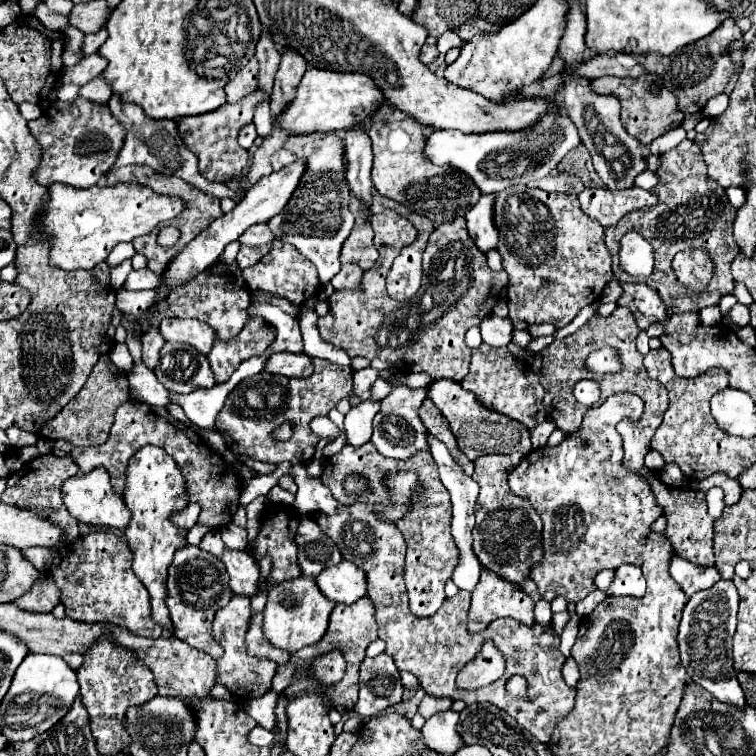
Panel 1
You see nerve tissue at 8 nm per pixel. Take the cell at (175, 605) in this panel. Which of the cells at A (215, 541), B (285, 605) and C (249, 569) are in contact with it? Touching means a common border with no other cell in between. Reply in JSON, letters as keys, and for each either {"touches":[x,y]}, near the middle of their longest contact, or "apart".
{"A":{"touches":[208,551]},"B":"apart","C":{"touches":[227,574]}}

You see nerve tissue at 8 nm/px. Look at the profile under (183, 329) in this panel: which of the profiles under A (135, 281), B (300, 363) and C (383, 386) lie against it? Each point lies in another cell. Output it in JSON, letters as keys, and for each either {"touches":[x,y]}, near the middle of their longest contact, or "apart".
{"A":"apart","B":"apart","C":"apart"}

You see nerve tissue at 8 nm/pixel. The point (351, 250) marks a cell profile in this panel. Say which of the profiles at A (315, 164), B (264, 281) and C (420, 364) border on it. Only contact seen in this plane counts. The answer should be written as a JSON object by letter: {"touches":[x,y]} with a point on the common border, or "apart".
{"A":{"touches":[344,242]},"B":"apart","C":{"touches":[373,244]}}

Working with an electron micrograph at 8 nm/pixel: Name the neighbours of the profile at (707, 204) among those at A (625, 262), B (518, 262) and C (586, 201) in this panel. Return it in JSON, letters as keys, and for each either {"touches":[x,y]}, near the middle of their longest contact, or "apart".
{"A":{"touches":[648,243]},"B":{"touches":[609,253]},"C":{"touches":[636,209]}}

